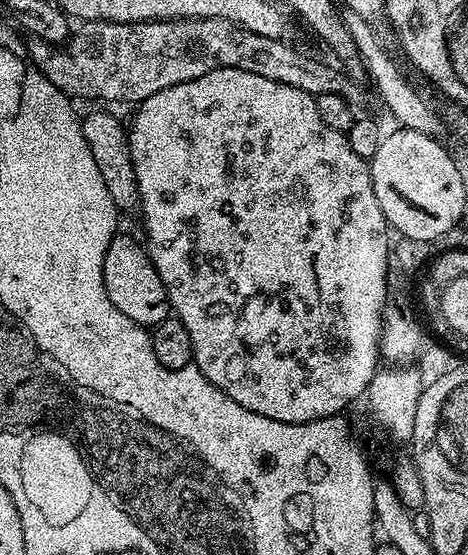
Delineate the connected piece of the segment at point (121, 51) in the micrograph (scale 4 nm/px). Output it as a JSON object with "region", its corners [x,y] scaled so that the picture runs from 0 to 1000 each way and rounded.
{"region":[[[327,34],[293,41],[203,36],[175,40],[167,49],[167,56],[162,50],[132,85],[73,68],[64,68],[58,77],[60,112],[77,121],[83,132],[92,132],[92,139],[100,139],[109,153],[118,153],[135,169],[158,180],[190,178],[201,171],[203,177],[226,178],[233,186],[267,184],[291,189],[323,175],[323,168],[340,168],[340,160],[365,160],[365,153],[382,153],[391,146],[417,146],[417,139],[434,139],[434,132],[451,132],[459,124],[519,124],[528,132],[553,132],[553,139],[579,139],[579,146],[605,146],[605,153],[630,153],[630,160],[647,160],[671,175],[690,168],[716,168],[733,173],[759,196],[769,195],[769,186],[780,178],[778,168],[771,166],[774,151],[765,144],[746,141],[735,126],[722,124],[709,112],[692,114],[669,99],[650,99],[647,94],[632,92],[632,83],[624,76],[553,65],[489,36]]]}

